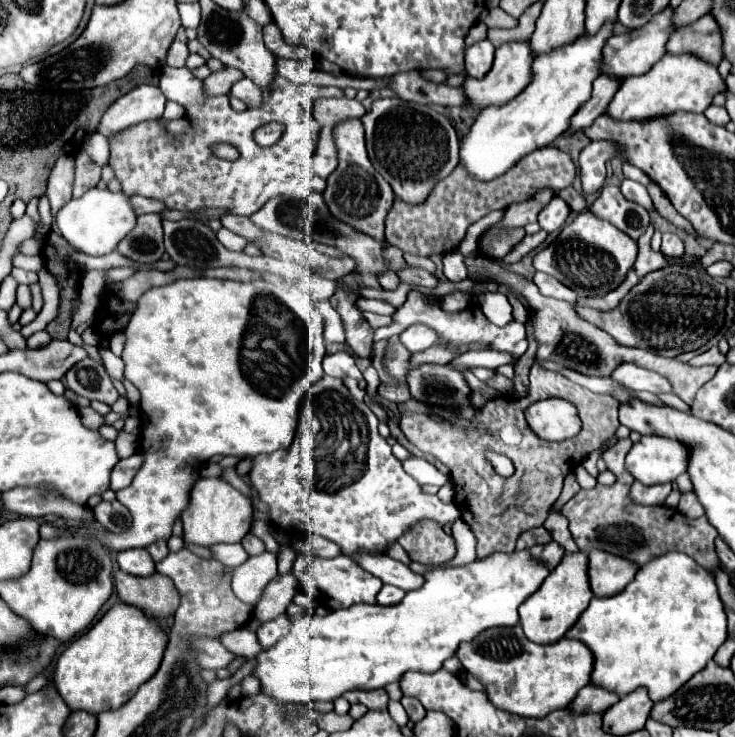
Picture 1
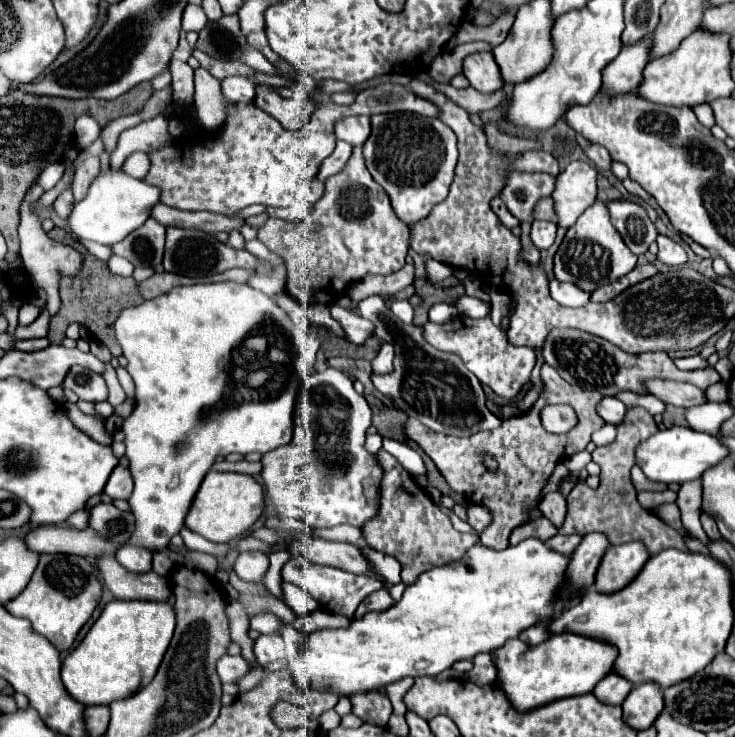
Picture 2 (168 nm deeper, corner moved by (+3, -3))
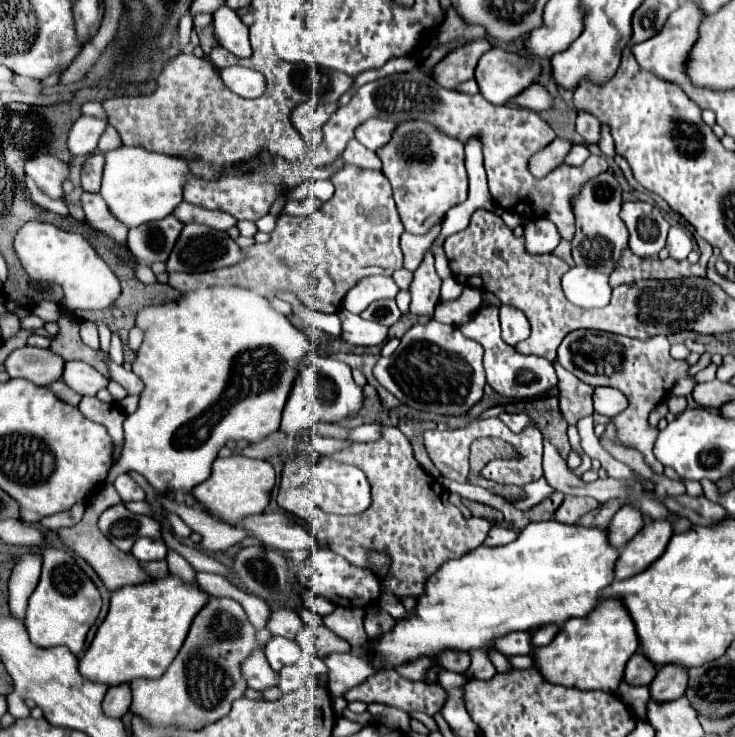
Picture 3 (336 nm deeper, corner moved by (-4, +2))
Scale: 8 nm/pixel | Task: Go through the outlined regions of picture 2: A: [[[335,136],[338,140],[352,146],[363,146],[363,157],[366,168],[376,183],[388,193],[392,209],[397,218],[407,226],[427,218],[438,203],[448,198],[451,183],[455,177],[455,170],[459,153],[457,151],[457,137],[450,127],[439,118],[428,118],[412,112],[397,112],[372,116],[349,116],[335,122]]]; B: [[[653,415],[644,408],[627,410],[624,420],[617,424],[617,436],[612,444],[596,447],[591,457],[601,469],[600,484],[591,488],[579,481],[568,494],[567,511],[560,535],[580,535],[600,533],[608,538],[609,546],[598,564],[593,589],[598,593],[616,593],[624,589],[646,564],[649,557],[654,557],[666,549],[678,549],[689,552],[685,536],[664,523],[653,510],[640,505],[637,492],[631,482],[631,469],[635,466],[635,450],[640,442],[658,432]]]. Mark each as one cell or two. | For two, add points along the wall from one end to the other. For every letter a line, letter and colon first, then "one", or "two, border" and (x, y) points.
A: two, border (369, 116), (370, 134), (363, 142), (363, 145)
B: two, border (609, 546), (637, 540), (643, 544), (649, 556)

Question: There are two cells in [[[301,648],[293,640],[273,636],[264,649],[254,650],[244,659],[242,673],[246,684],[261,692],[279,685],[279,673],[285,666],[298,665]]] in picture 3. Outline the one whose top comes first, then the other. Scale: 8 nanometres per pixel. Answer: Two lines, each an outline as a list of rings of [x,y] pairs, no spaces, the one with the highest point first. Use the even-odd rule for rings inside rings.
[[[273,636],[264,647],[266,661],[275,672],[285,666],[298,665],[301,658],[301,648],[293,640],[282,638],[282,636]]]
[[[264,649],[254,650],[244,659],[242,673],[248,687],[258,692],[279,685],[279,673],[271,669],[266,661]]]

